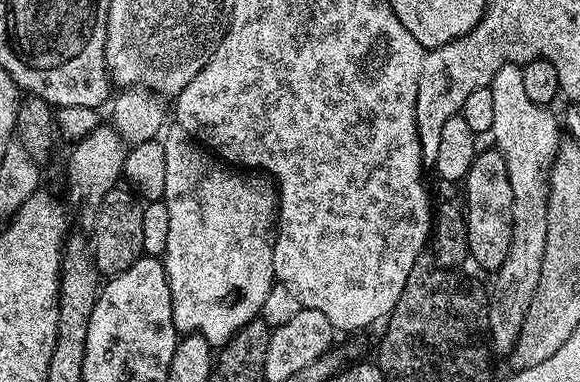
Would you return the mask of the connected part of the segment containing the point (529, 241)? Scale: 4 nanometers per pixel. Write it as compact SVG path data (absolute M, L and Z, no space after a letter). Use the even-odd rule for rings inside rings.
M507 63L494 73L492 78L494 93L494 125L490 132L495 150L502 153L506 163L506 174L510 177L510 193L514 193L512 206L512 232L510 233L510 253L506 253L506 261L502 261L500 270L495 272L496 292L491 292L488 312L488 338L490 347L497 356L511 356L522 329L522 321L526 321L526 313L530 309L532 295L538 289L538 277L542 273L542 257L546 253L546 209L548 208L548 169L552 159L562 142L562 127L551 115L551 110L542 105L534 105L526 94L526 85L522 82L522 66Z

